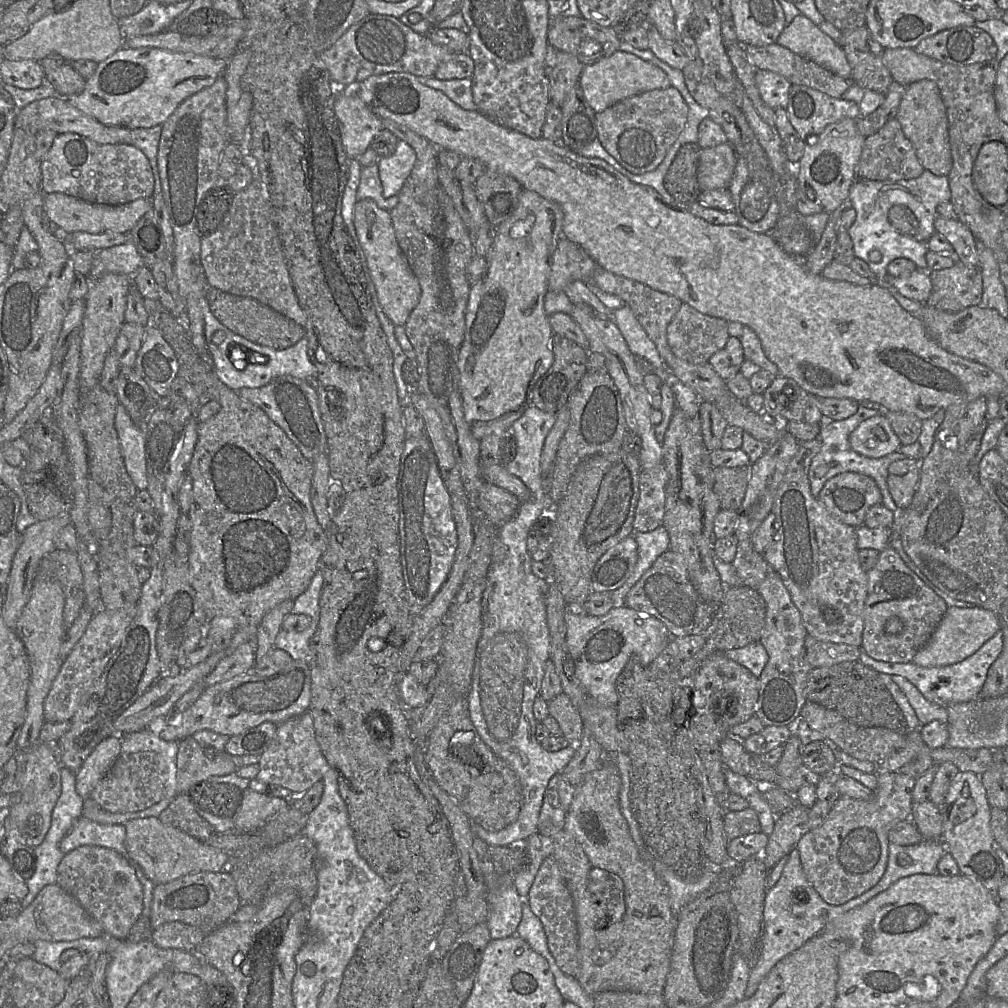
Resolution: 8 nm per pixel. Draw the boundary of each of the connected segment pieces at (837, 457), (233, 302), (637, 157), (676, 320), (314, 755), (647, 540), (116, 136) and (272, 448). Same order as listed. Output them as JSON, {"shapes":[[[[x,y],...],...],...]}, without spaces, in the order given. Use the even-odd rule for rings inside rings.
{"shapes":[[[[859,405],[857,412],[847,419],[835,420],[835,421],[824,420],[821,423],[821,430],[820,430],[818,438],[822,442],[822,448],[820,452],[811,461],[809,471],[808,471],[808,478],[810,481],[810,490],[811,490],[812,495],[815,498],[819,496],[819,493],[822,490],[825,483],[832,477],[841,473],[845,473],[845,472],[856,472],[856,473],[863,474],[865,476],[872,478],[876,482],[882,494],[882,498],[883,498],[882,505],[892,512],[896,511],[898,507],[893,501],[890,495],[890,492],[888,490],[887,483],[886,483],[887,477],[889,475],[888,467],[891,463],[898,460],[905,459],[907,457],[903,455],[901,452],[896,451],[889,455],[886,455],[884,457],[877,458],[877,459],[867,458],[854,452],[851,449],[850,443],[849,443],[850,434],[856,429],[856,427],[861,422],[879,414],[881,414],[881,412],[875,409],[868,409],[866,407],[863,407],[862,405]],[[819,466],[825,466],[827,468],[827,473],[823,477],[817,478],[815,476],[815,471]]],[[[212,287],[207,292],[207,300],[212,313],[224,326],[251,342],[283,350],[305,337],[303,326],[253,298],[236,296]]],[[[673,86],[625,98],[596,113],[598,139],[617,162],[633,174],[654,171],[684,130],[688,105]]],[[[683,303],[667,327],[667,341],[677,357],[692,363],[707,363],[710,357],[725,347],[730,335],[725,319],[703,314],[687,303]]],[[[309,712],[278,724],[275,737],[260,755],[259,761],[259,772],[255,778],[263,783],[287,788],[293,796],[302,795],[321,780],[329,766],[316,740],[313,719]]],[[[664,525],[651,532],[633,532],[633,537],[638,545],[638,560],[627,581],[620,588],[609,592],[614,607],[625,606],[629,590],[640,580],[656,559],[670,548],[669,534]]],[[[51,96],[29,103],[24,108],[17,111],[15,128],[28,128],[34,134],[44,130],[51,130],[57,134],[66,132],[75,133],[89,138],[98,144],[129,144],[132,145],[132,129],[107,126],[91,116],[84,114],[78,108],[72,106],[67,98]]],[[[163,310],[155,320],[151,321],[151,324],[156,325],[161,330],[165,340],[173,348],[179,363],[177,376],[185,378],[197,388],[204,389],[204,392],[198,398],[203,399],[203,404],[212,400],[216,400],[221,404],[221,409],[216,415],[198,423],[197,442],[187,468],[187,473],[192,478],[191,501],[188,513],[191,521],[190,548],[188,553],[188,573],[191,586],[195,590],[197,598],[205,611],[207,620],[217,616],[225,616],[232,618],[236,627],[259,626],[265,615],[275,606],[286,600],[294,601],[308,588],[318,570],[319,559],[327,548],[327,532],[318,523],[311,503],[310,490],[314,469],[313,464],[301,454],[286,433],[259,406],[243,400],[237,391],[230,389],[220,381],[213,370],[213,366],[209,365],[194,348],[185,325],[185,315],[183,318],[175,318],[167,310]]]]}

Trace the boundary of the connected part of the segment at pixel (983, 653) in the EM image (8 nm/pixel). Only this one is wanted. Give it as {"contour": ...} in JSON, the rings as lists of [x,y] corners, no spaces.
{"contour":[[[998,631],[991,639],[972,656],[961,662],[939,667],[921,667],[914,663],[890,663],[878,661],[861,652],[859,660],[866,666],[889,675],[900,675],[909,680],[923,696],[938,705],[948,707],[951,704],[968,702],[980,698],[980,693],[986,681],[988,670],[1000,656],[1003,649],[1003,633]]]}

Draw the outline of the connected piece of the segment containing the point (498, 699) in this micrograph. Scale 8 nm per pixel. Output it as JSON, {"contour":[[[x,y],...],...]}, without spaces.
{"contour":[[[531,404],[511,426],[510,432],[516,439],[517,452],[514,459],[504,464],[506,470],[519,478],[530,490],[529,500],[521,503],[512,520],[497,529],[497,535],[507,547],[507,555],[501,562],[493,562],[487,572],[487,585],[482,597],[482,634],[477,645],[472,686],[468,695],[470,719],[480,737],[493,753],[509,764],[515,771],[522,787],[522,804],[517,819],[500,831],[488,831],[472,823],[473,844],[480,858],[486,858],[488,847],[509,846],[524,843],[537,832],[538,819],[544,793],[550,779],[567,766],[573,758],[577,745],[569,745],[556,752],[546,751],[536,740],[537,721],[533,715],[533,704],[540,696],[546,662],[551,659],[550,634],[547,624],[546,595],[548,581],[538,578],[532,571],[532,557],[527,549],[527,537],[535,521],[549,508],[551,500],[543,488],[540,459],[545,439],[556,422],[556,414],[542,411]]]}

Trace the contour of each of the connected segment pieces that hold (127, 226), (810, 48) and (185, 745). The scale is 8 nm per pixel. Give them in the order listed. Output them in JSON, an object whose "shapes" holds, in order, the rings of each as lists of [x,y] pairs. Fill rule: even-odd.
{"shapes":[[[[64,193],[44,195],[45,213],[49,221],[58,227],[63,235],[69,235],[74,232],[128,234],[151,208],[153,208],[151,199],[137,199],[123,205],[107,205],[89,203]]],[[[803,14],[784,27],[777,43],[840,77],[851,79],[851,67],[842,47]]],[[[193,736],[185,737],[178,743],[176,774],[178,793],[187,793],[191,786],[203,780],[207,780],[212,776],[223,776],[237,770],[230,754],[219,752],[214,758],[207,757],[204,753],[203,747],[200,746]]]]}

